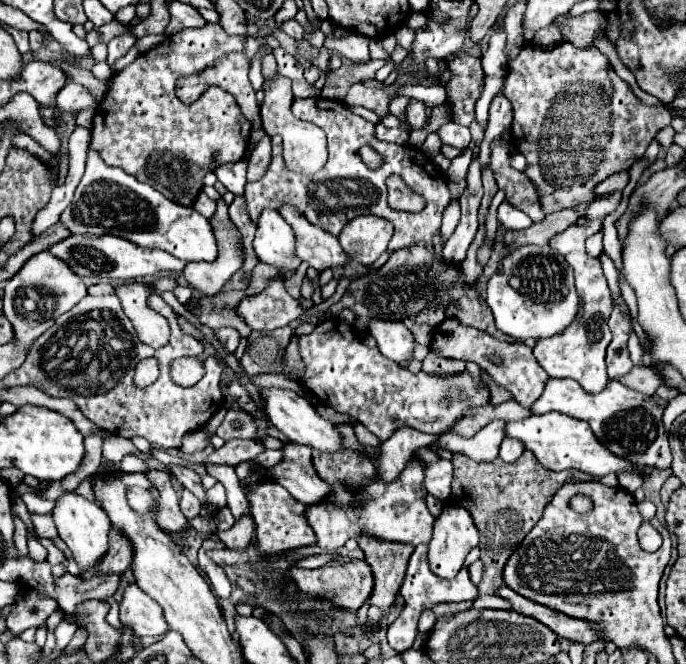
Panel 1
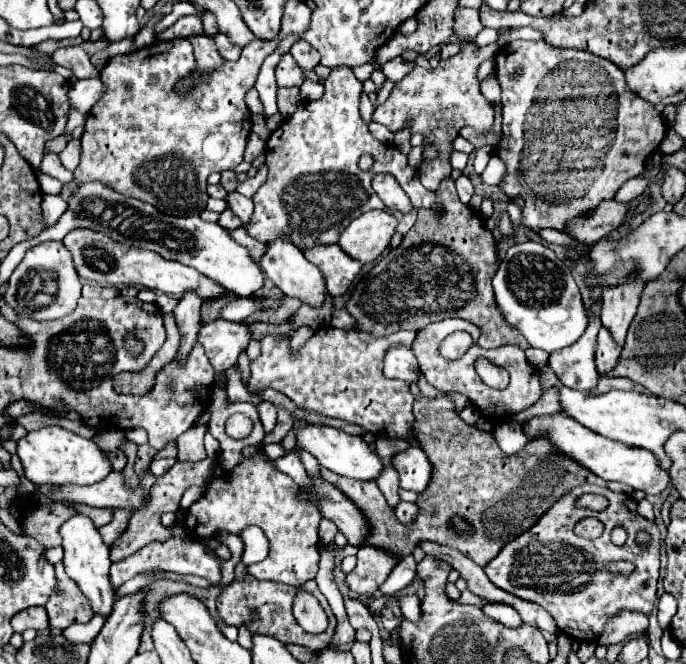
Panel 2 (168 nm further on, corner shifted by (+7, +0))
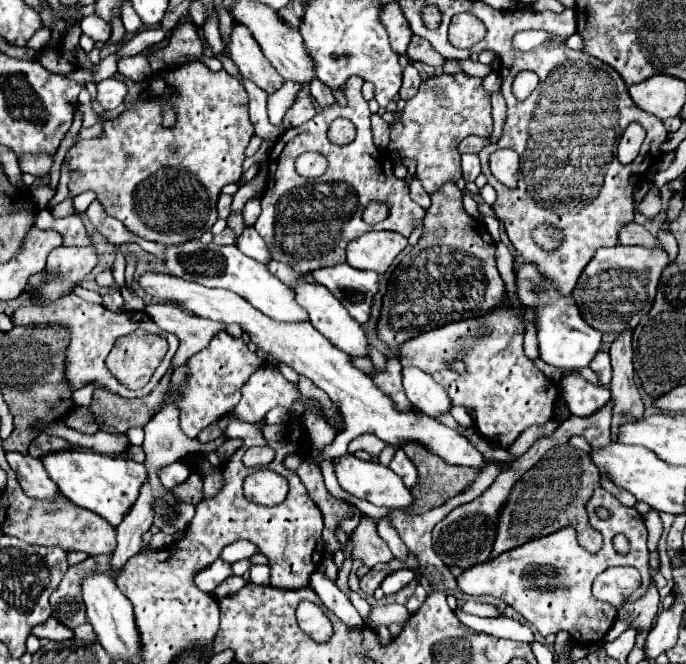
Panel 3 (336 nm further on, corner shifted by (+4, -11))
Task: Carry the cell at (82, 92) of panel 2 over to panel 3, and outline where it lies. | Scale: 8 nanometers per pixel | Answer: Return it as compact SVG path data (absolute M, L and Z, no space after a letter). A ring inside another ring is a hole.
M104 79L98 83L98 103L104 109L116 109L126 99L126 83L120 79Z

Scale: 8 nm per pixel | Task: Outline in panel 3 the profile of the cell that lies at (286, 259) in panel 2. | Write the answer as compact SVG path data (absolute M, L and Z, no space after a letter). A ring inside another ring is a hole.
M298 283L294 287L296 295L298 295L298 303L308 311L310 315L310 323L332 343L336 345L340 351L348 353L350 357L368 357L368 337L362 329L362 325L350 317L350 313L346 309L342 309L342 303L338 303L338 299L334 299L334 295L330 295L330 291L326 291L326 287L322 285L310 285L310 283Z

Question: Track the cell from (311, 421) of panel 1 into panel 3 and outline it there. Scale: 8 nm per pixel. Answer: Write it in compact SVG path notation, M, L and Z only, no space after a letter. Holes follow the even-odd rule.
M350 453L336 459L334 463L336 463L338 483L346 493L350 493L350 495L354 495L358 499L366 499L366 501L370 501L370 503L374 503L378 507L388 507L388 509L400 509L402 511L402 509L408 509L408 507L414 505L414 497L412 497L410 489L388 467L384 467L384 465L380 465L376 461L368 461L368 463L360 461L358 457L354 457Z

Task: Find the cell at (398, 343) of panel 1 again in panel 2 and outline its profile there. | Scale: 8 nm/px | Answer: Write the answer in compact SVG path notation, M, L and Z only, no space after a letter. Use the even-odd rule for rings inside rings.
M391 346L385 352L383 358L385 366L383 366L383 374L387 378L399 378L399 380L407 380L407 382L417 382L417 358L413 354L413 350L409 346Z

